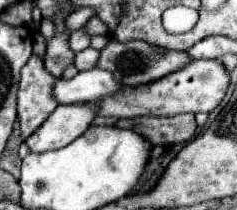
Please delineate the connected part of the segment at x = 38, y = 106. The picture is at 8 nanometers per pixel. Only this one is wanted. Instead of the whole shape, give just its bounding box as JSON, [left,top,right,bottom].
[18,56,58,140]

